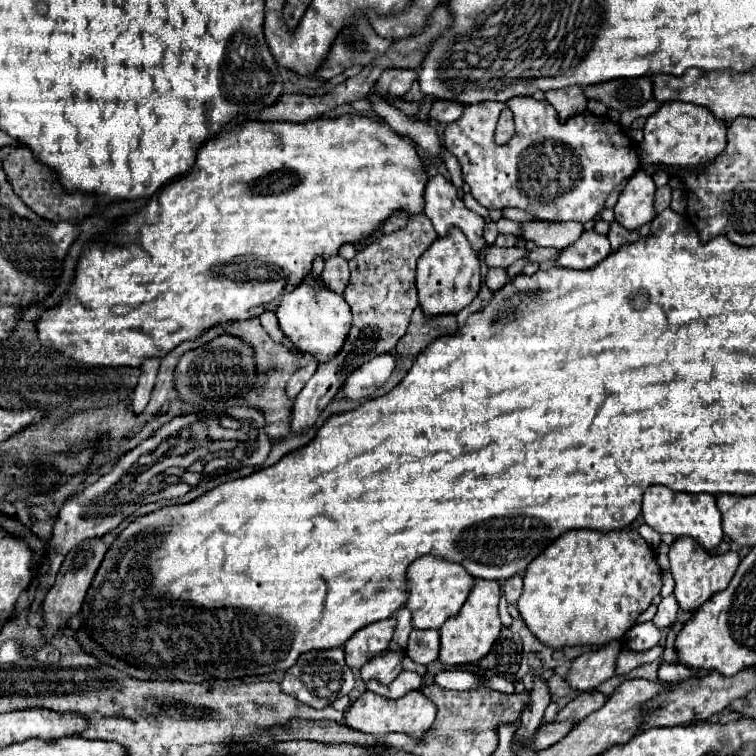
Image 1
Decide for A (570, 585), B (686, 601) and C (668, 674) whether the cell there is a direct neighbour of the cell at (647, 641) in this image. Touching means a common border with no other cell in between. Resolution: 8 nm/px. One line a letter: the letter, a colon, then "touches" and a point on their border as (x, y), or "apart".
A: touches (627, 631)
B: apart
C: apart

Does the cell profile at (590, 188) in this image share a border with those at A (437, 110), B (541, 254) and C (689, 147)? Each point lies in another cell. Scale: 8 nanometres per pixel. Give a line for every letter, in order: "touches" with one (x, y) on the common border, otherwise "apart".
A: touches (458, 117)
B: apart
C: touches (637, 156)

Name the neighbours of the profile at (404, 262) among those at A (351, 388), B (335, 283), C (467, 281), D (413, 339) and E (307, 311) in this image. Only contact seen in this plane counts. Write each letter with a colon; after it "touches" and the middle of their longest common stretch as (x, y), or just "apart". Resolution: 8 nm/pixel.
A: touches (361, 366)
B: touches (349, 278)
C: touches (416, 271)
D: touches (406, 329)
E: touches (346, 333)

